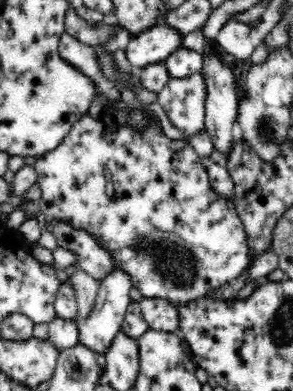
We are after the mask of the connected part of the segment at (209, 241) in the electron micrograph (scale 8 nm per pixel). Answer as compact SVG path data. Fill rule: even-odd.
M86 113L74 123L62 144L59 144L53 151L38 157L32 166L36 169L37 183L41 190L39 213L45 218L61 220L71 224L74 228L83 228L90 234L95 234L95 238L107 248L108 252L111 252L115 264L119 264L131 276L133 286L138 288L145 297L162 297L180 305L198 300L198 298L204 298L208 290L218 288L218 286L234 280L242 270L246 270L250 266L252 259L248 255L246 231L244 231L244 225L235 210L235 204L229 198L220 196L212 188L206 172L204 158L194 150L194 147L190 146L188 141L184 139L172 140L162 132L160 127L150 127L145 131L134 131L132 127L128 127L126 124L110 130L104 120L101 118L94 119Z

